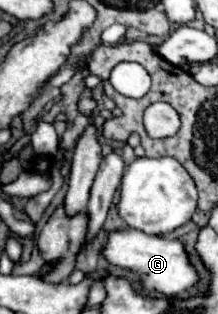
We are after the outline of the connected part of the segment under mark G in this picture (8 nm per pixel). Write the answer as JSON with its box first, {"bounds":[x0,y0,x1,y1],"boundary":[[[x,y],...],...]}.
{"bounds":[99,230,199,298],"boundary":[[[111,230],[111,232],[107,232],[107,240],[101,246],[99,254],[109,264],[137,274],[141,288],[145,292],[159,292],[167,298],[177,298],[183,292],[191,290],[199,282],[199,272],[189,262],[189,254],[181,240],[149,236],[141,230]]]}

